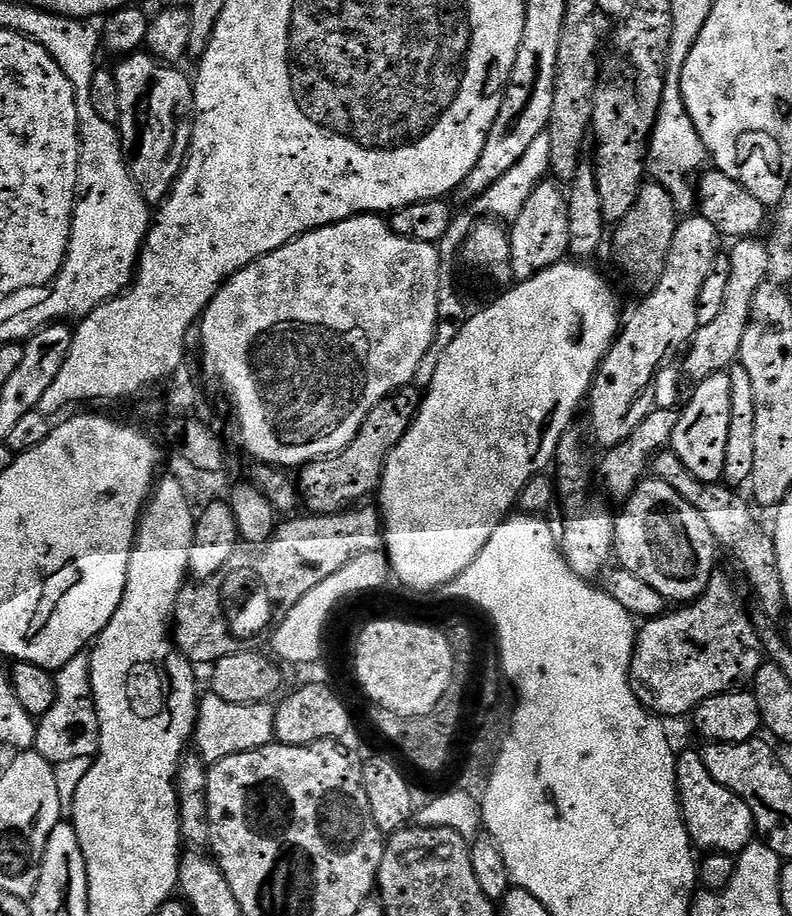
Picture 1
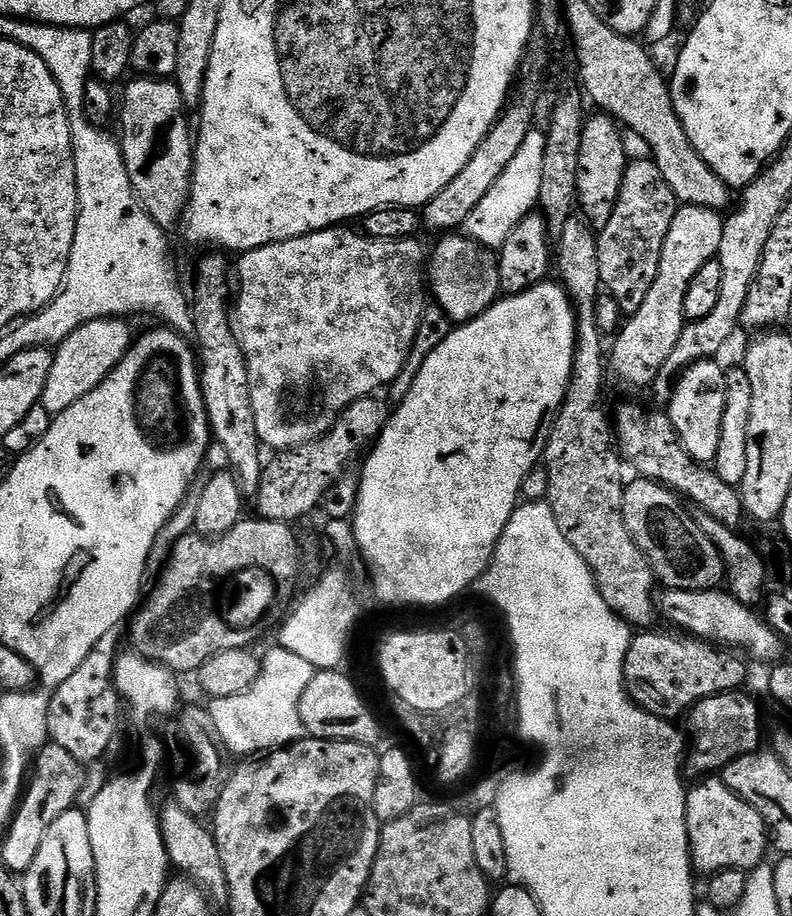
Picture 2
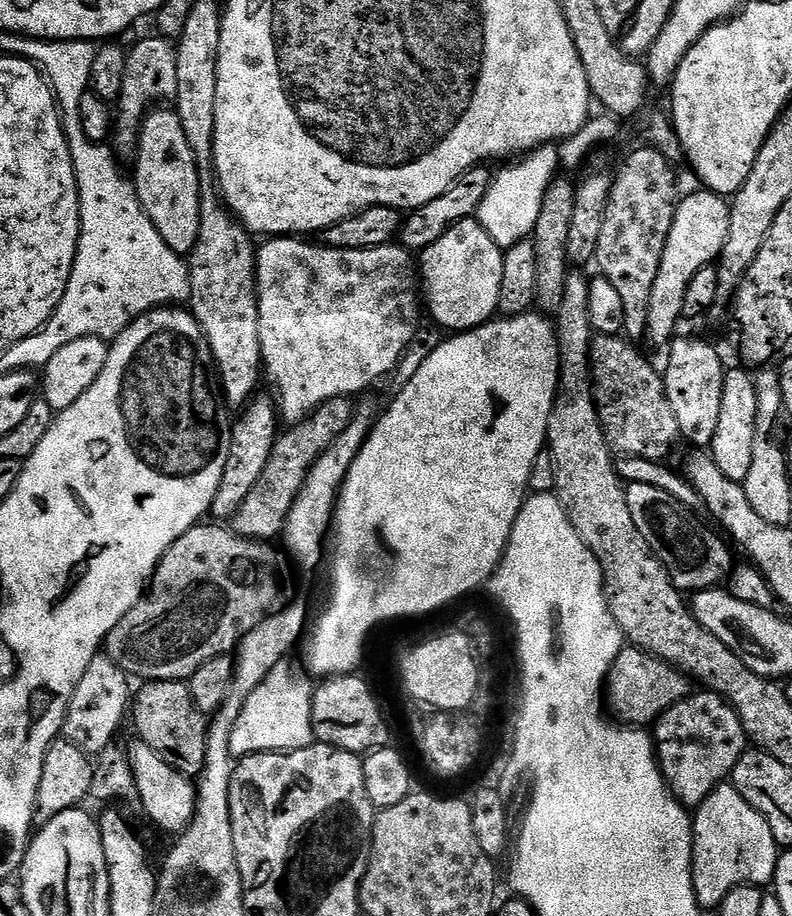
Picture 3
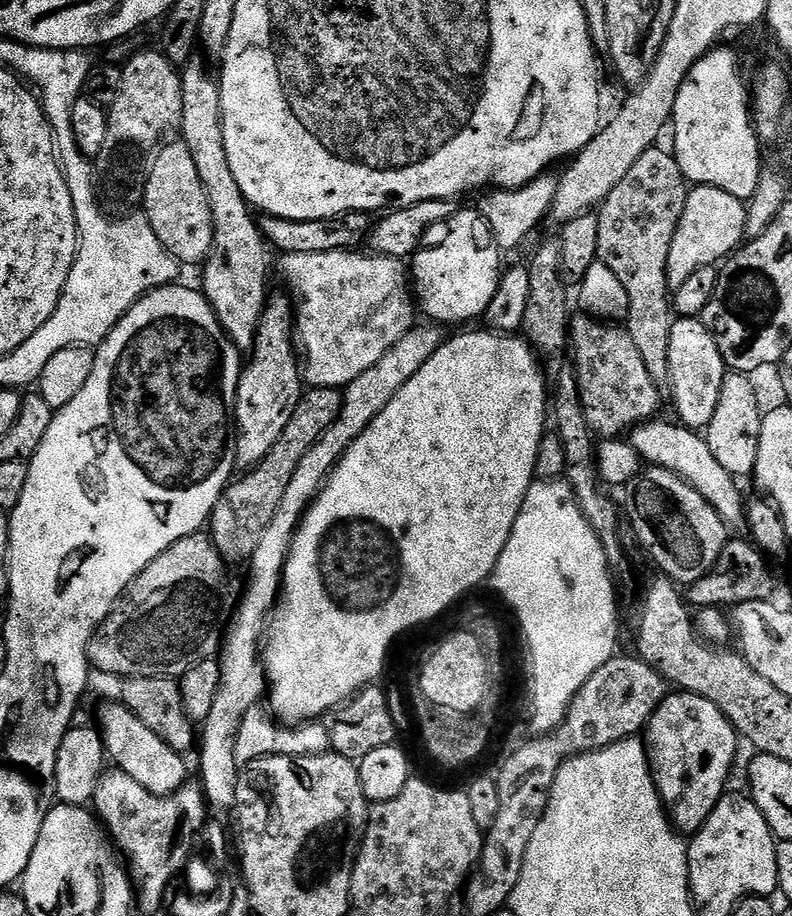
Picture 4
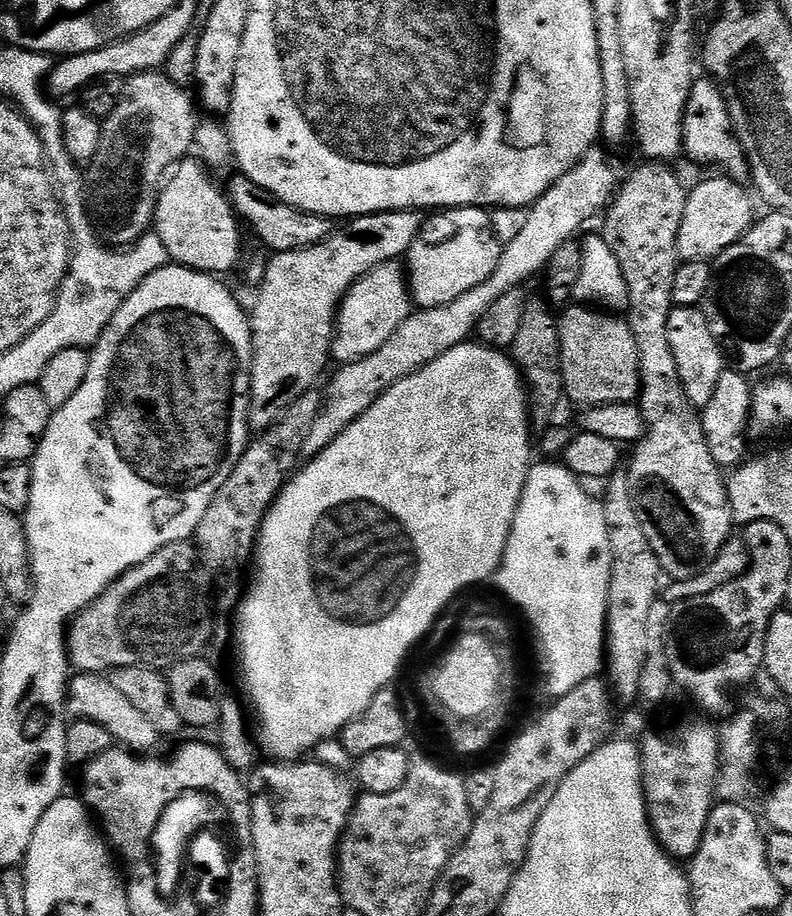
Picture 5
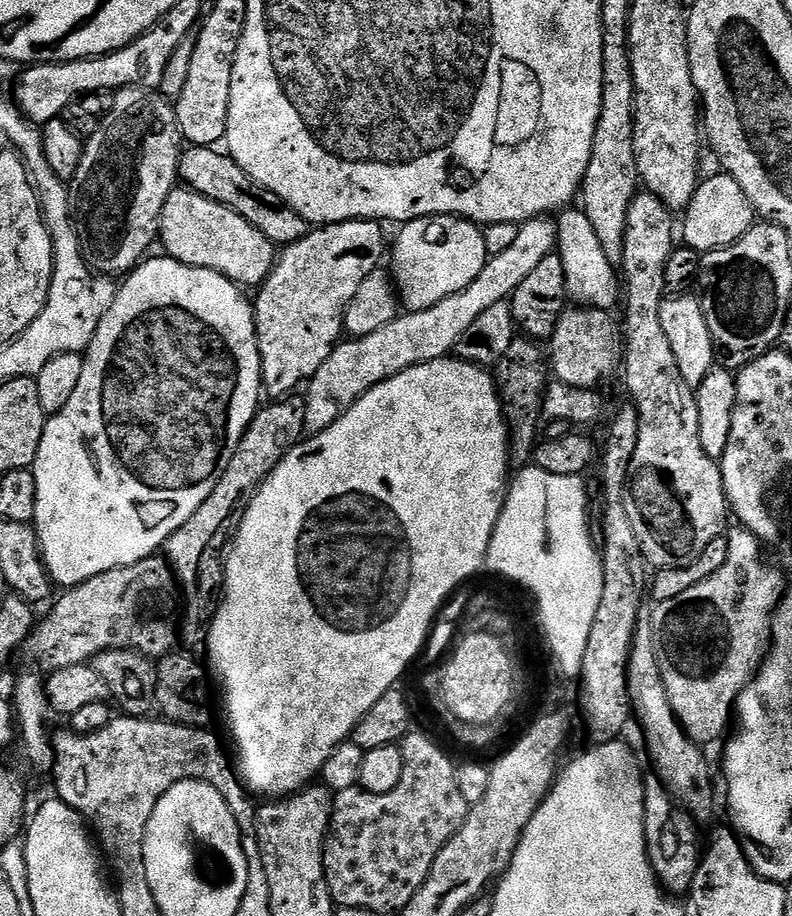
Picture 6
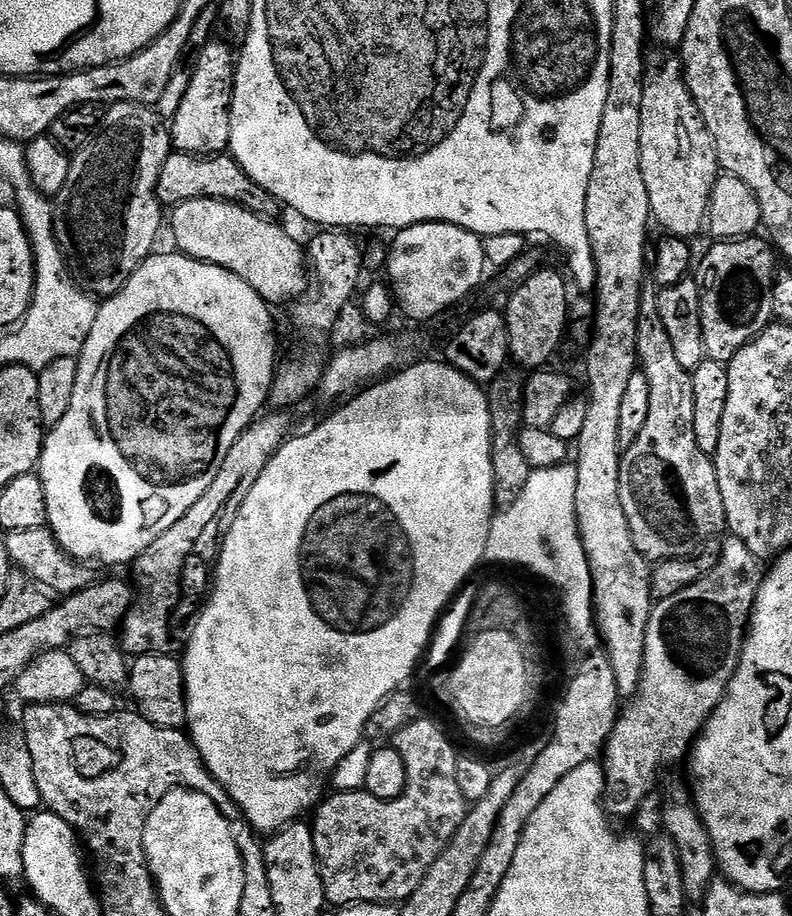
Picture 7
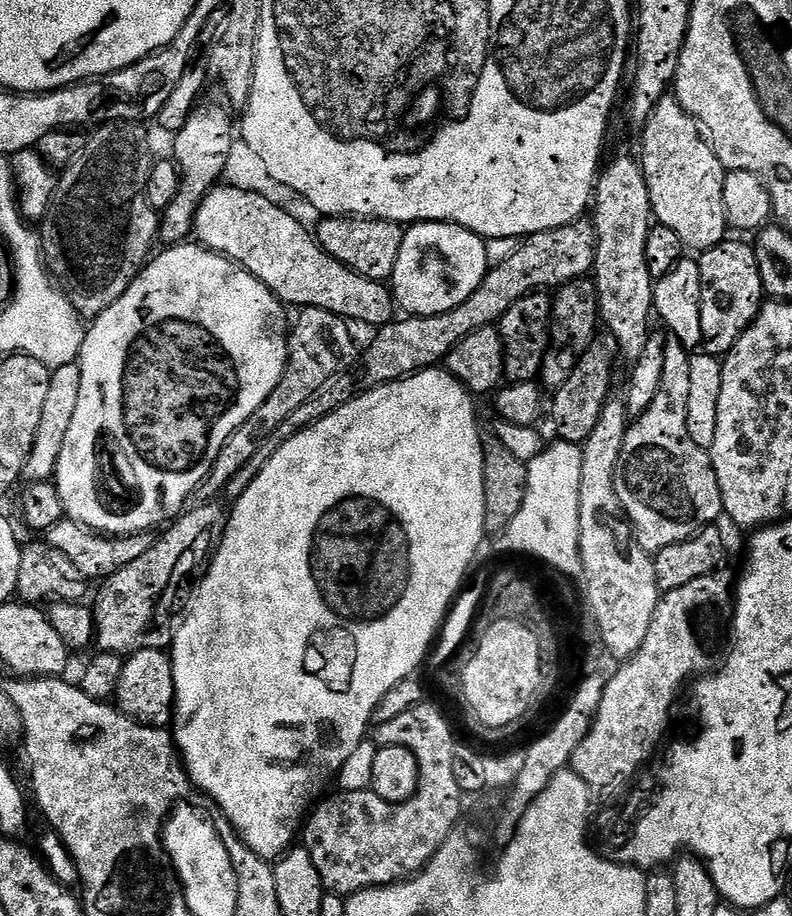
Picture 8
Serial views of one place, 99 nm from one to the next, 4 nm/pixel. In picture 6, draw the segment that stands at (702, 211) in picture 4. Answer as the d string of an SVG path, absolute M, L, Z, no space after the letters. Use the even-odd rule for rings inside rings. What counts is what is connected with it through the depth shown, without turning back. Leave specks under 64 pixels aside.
M719 174L701 179L696 185L694 198L690 198L690 206L682 213L684 219L684 240L687 247L695 252L713 252L719 248L725 248L734 243L742 234L746 234L752 228L758 213L752 207L750 198L746 198L746 190L734 182L734 178L727 174Z

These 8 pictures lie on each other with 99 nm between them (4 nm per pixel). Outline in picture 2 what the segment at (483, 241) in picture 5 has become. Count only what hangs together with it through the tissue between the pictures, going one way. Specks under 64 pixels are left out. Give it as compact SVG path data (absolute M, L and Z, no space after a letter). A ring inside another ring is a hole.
M448 234L436 249L430 252L430 267L426 276L430 281L430 292L436 295L440 308L449 316L452 322L467 322L481 316L487 308L491 308L498 299L500 292L500 266L497 257L489 249L477 244L475 240L468 239L463 234Z

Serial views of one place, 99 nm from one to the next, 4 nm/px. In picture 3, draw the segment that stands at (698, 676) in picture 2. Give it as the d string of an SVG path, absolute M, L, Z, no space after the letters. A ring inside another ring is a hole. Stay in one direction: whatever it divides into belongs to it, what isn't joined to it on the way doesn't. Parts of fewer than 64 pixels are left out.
M625 646L620 649L618 658L614 658L608 671L606 704L617 721L628 726L648 726L659 720L666 710L670 710L670 706L682 702L690 695L688 684L690 685L689 677L680 669L673 668L665 660L660 660L641 648Z

